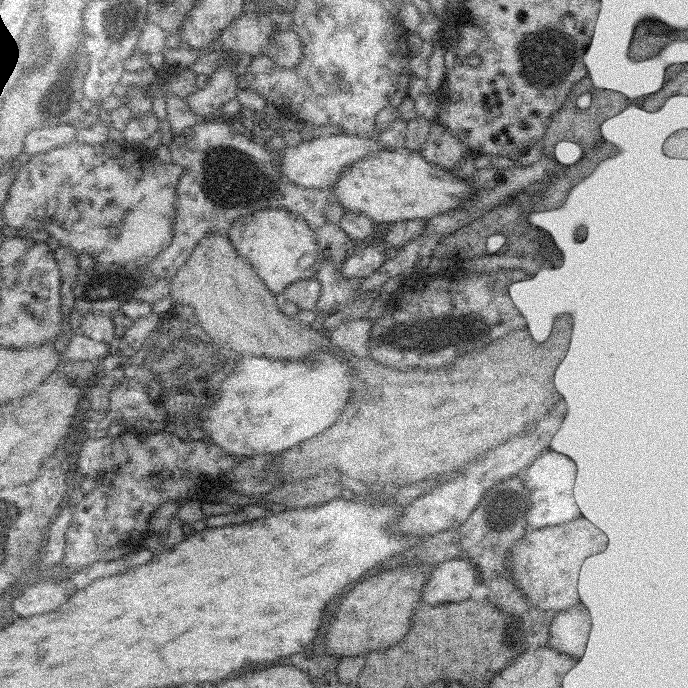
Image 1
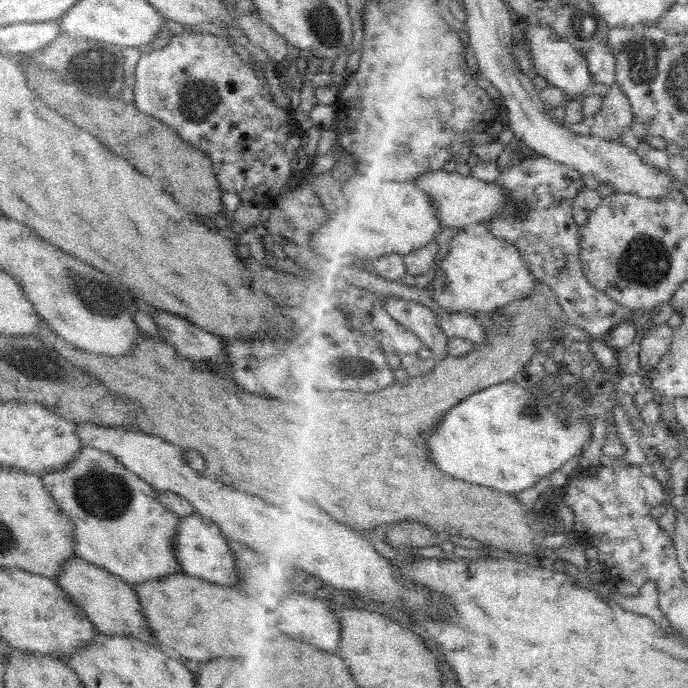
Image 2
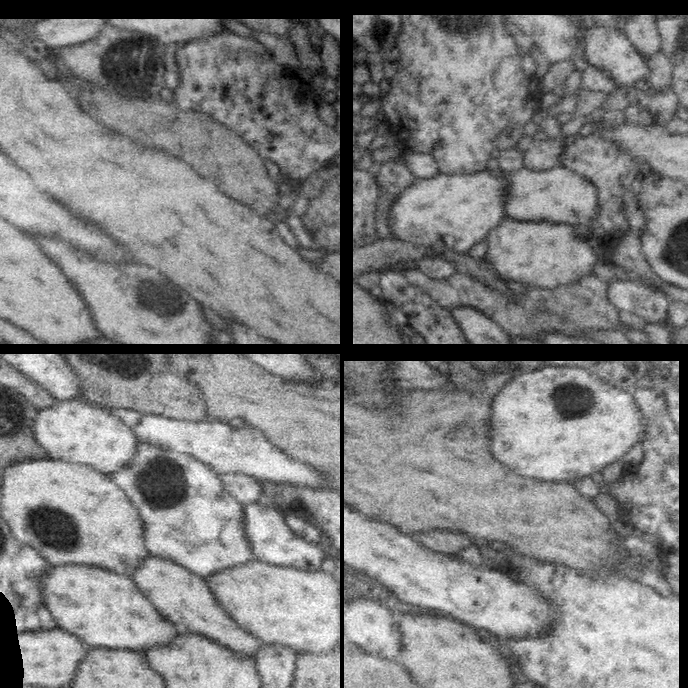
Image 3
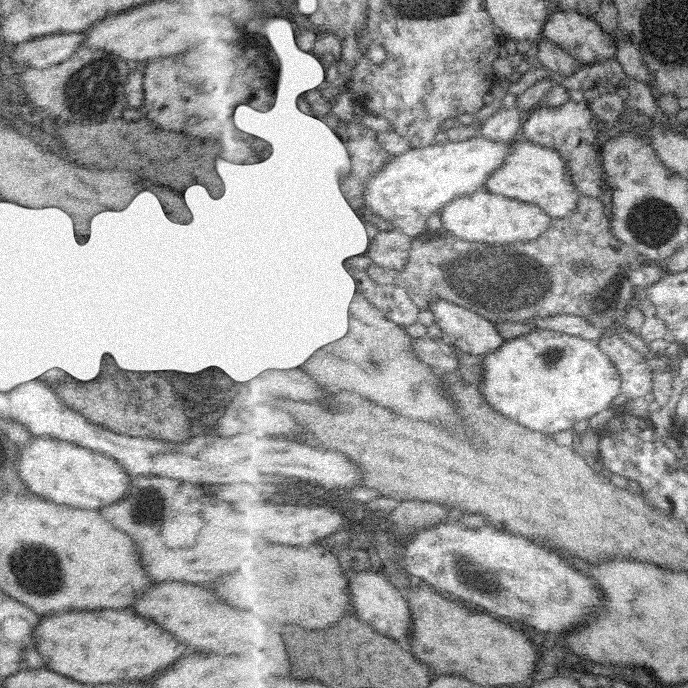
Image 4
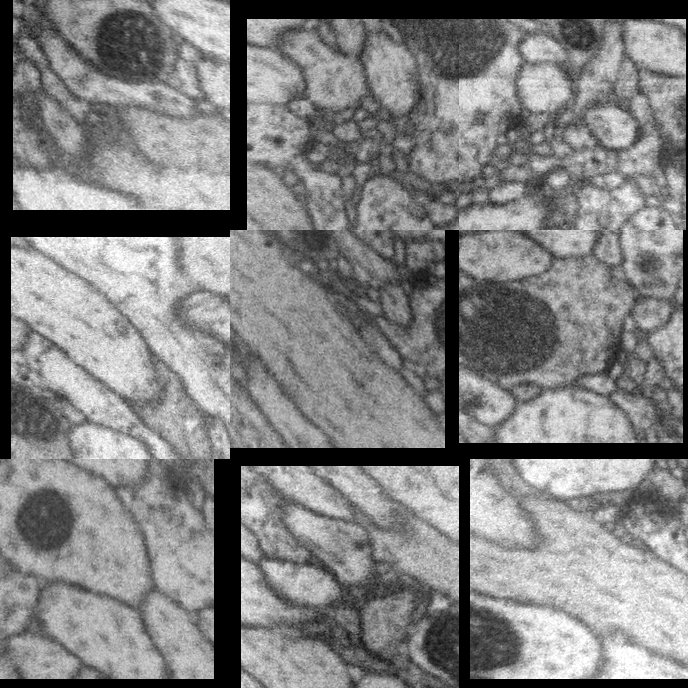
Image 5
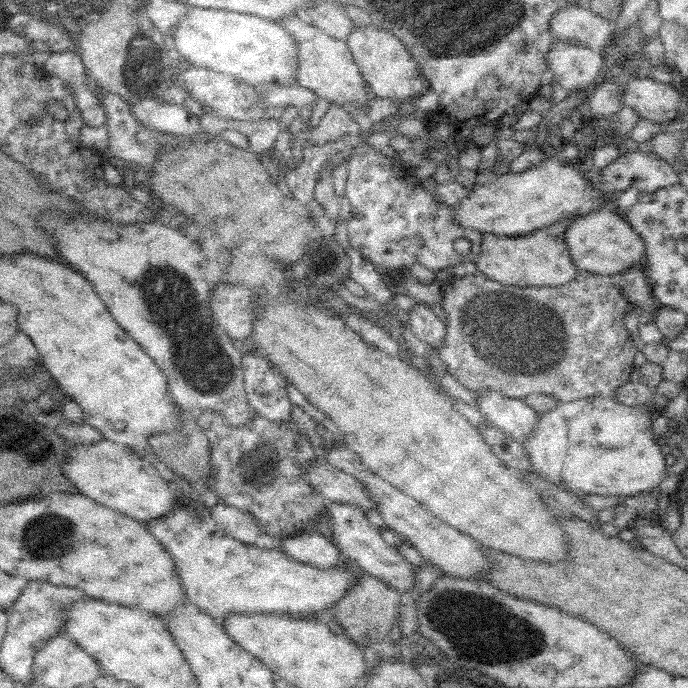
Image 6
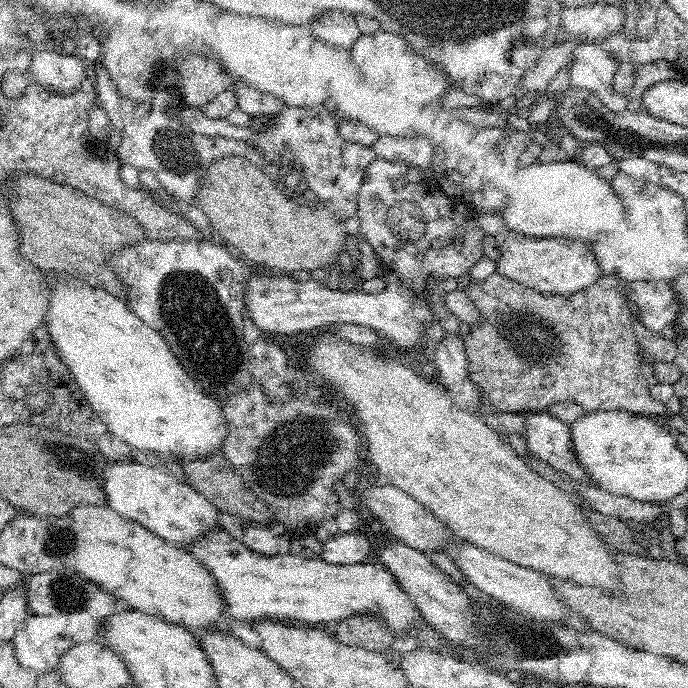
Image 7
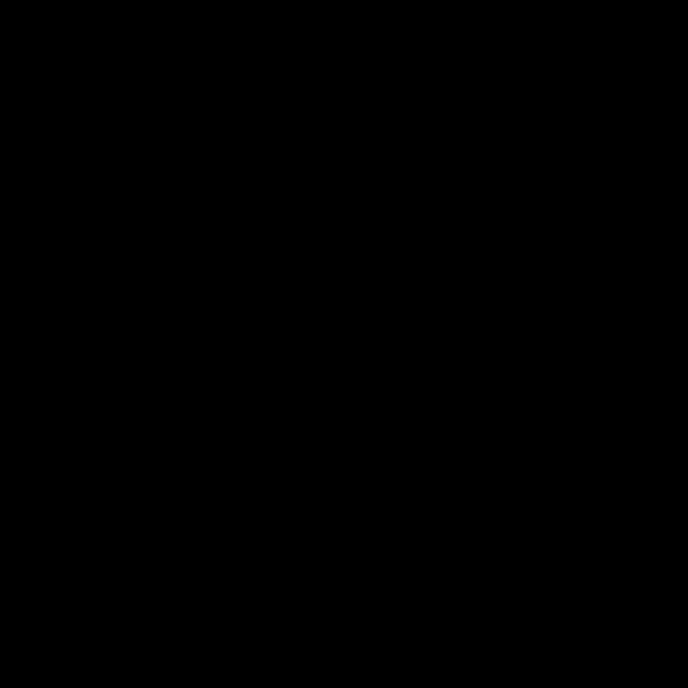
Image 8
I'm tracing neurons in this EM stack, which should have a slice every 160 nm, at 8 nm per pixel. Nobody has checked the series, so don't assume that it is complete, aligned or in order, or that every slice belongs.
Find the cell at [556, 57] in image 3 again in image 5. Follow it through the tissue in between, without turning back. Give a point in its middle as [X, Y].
[546, 89]

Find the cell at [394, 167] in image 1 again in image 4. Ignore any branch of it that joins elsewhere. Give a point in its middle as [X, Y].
[410, 190]

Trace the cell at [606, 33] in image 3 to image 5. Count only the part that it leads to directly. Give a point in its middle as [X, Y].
[616, 128]

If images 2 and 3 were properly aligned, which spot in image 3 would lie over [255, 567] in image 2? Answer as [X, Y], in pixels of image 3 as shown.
[298, 542]

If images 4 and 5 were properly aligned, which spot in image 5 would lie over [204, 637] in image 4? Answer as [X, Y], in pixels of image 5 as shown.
[167, 655]

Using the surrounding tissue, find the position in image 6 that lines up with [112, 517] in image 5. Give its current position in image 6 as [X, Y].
[111, 530]

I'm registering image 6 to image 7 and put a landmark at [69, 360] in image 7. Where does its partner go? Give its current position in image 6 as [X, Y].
[60, 356]

